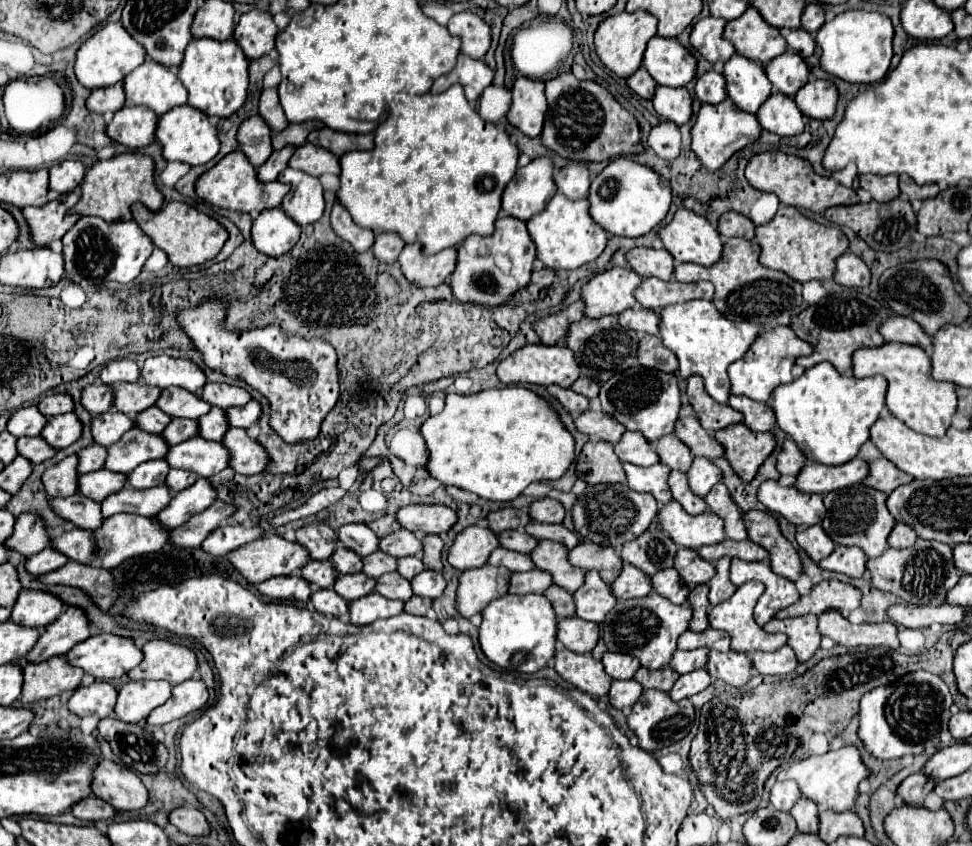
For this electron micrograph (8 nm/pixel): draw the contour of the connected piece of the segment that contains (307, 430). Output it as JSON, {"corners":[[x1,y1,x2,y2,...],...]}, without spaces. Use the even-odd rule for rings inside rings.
{"corners":[[216,298,200,302,194,308,184,308,176,312,176,320,182,326,184,334,192,340,194,348,202,354,202,360,208,368,218,370,226,376,236,374,240,380,250,384,254,390,264,394,270,402,270,428,286,442,298,444,306,440,314,440,320,434,320,424,326,414,338,402,338,368,336,368,336,350,330,342,322,338,302,338,302,336,286,336,280,326,268,324,258,330,226,330,226,302,218,302]]}

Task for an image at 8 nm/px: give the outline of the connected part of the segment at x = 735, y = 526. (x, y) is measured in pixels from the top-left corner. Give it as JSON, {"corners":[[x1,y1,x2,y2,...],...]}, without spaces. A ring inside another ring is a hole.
{"corners":[[718,482,706,496,708,510,724,520,724,532,730,540,746,540,746,528,742,526,742,510,732,502,726,486]]}

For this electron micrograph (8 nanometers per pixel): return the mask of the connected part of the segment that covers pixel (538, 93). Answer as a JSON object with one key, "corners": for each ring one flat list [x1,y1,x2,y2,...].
{"corners":[[518,78,512,88,512,106,508,112,510,124,520,128,526,136,536,138,542,132,544,114,546,114,544,82]]}

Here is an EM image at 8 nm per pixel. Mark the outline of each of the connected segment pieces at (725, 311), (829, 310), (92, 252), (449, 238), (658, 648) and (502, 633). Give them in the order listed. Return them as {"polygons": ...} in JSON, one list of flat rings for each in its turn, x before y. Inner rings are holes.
{"polygons":[[[730,238,724,244,722,258,710,268,698,264,676,264,674,278,678,282,698,282,708,280,714,284,714,306,728,320,746,320,756,324,768,324,770,316,776,318,782,312,792,312,802,304,802,284,794,282,782,272,764,268,758,262,760,246,756,240]],[[842,290,840,294,822,298,818,304,808,306,790,320,790,328,798,334,798,338,814,346,814,352,810,356,798,356,796,364,802,368,812,368,820,362,830,362,840,374,850,376,854,350,884,344,884,338,878,334,878,326,886,320,886,316,888,310,880,302,856,290]],[[82,216,70,232,62,238,64,244,64,268,72,282,90,284,130,284,142,270,144,262,154,250,152,240,140,230,136,220,106,222,98,216]],[[450,86,446,92,442,94,418,94,418,96,410,96,406,92,400,92,388,108,388,118,376,128,376,138,374,138,374,150,368,152,348,152,340,158,340,166,342,166,342,174,340,174,340,190,338,190,338,200,346,206,346,210,350,212,350,216,354,218,354,222,358,222,358,226,368,226,374,232,388,232,394,230,402,236,402,240,406,244,410,242,420,242,424,246,424,254,438,254,440,250,448,248,448,246,458,246,462,244,470,234,480,234,480,236,492,236,494,234,494,222,500,210,500,196,506,188,506,184,514,178,516,174,516,162,518,162,518,148,516,144,510,142,510,136,500,130,494,122,482,120,476,112,476,108,466,100,462,86]],[[650,592,642,598,632,600,620,600,614,610,606,614,606,620,600,624,600,638,604,640,608,652,616,654,630,654,640,660,640,666,648,670,658,670,668,666,674,650,676,640,682,632,688,630,690,622,690,606,674,606,672,602,666,602,660,594]],[[526,594,526,596,502,596,500,600,490,602,482,610,482,624,478,642,484,656,504,670,532,674,542,670,554,658,556,642,554,642,554,628,556,618,554,610,550,610,550,602,546,602,540,594]]]}

